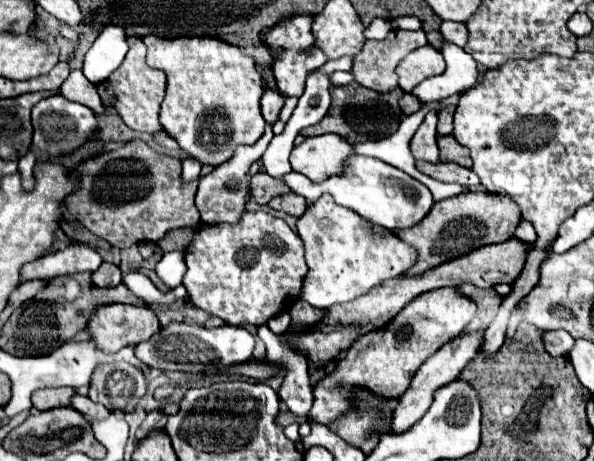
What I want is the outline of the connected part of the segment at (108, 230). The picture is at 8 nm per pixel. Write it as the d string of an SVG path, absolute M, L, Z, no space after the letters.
M141 139L81 163L75 175L81 185L65 203L69 213L113 247L127 249L141 241L157 241L171 229L193 227L201 221L195 207L197 181L183 181L181 161L157 153Z

